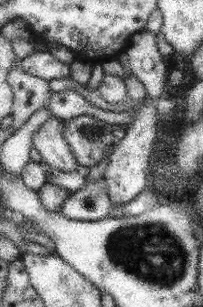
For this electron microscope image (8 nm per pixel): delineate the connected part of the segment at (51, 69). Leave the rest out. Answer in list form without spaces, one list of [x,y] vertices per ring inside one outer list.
[[[37,51],[28,58],[19,58],[17,65],[24,67],[24,70],[29,73],[49,81],[66,77],[72,78],[72,66],[58,60],[50,51]]]

